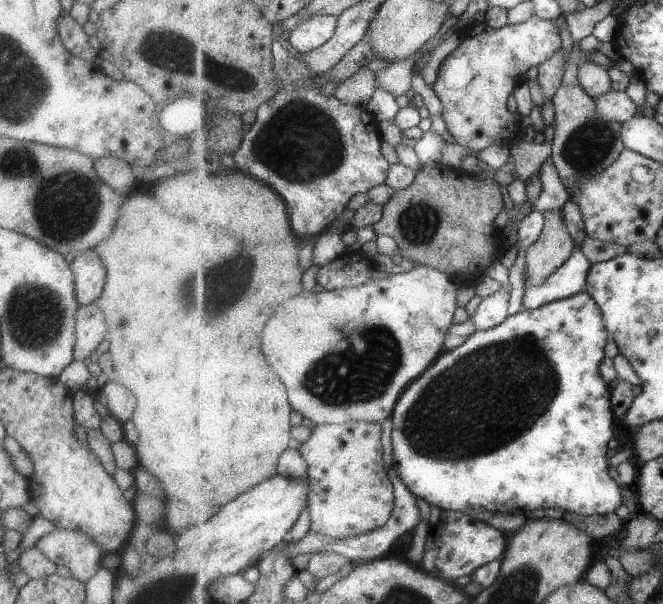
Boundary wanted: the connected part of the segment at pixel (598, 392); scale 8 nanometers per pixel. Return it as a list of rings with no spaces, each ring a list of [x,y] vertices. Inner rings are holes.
[[[580,291],[567,299],[554,301],[534,310],[520,310],[490,330],[476,331],[458,348],[444,351],[434,364],[418,380],[415,380],[415,384],[407,388],[392,414],[392,419],[395,420],[393,440],[397,442],[393,446],[393,467],[396,472],[403,478],[415,497],[425,500],[430,506],[436,505],[449,511],[461,512],[474,519],[484,511],[513,515],[521,510],[535,512],[541,508],[543,510],[559,508],[563,514],[572,513],[583,518],[614,513],[621,505],[621,487],[609,476],[607,452],[609,452],[609,440],[614,438],[613,431],[619,424],[614,416],[611,401],[613,385],[603,379],[601,374],[608,334],[602,310],[599,309],[594,297],[586,291]]]

